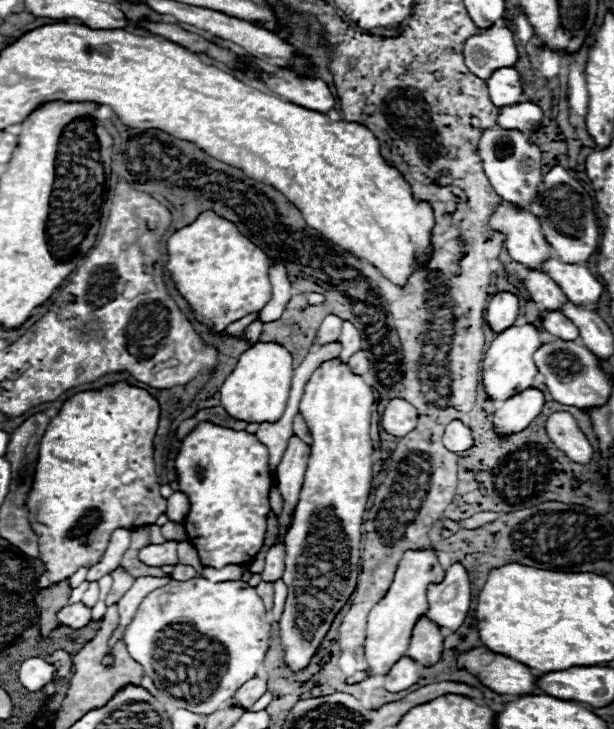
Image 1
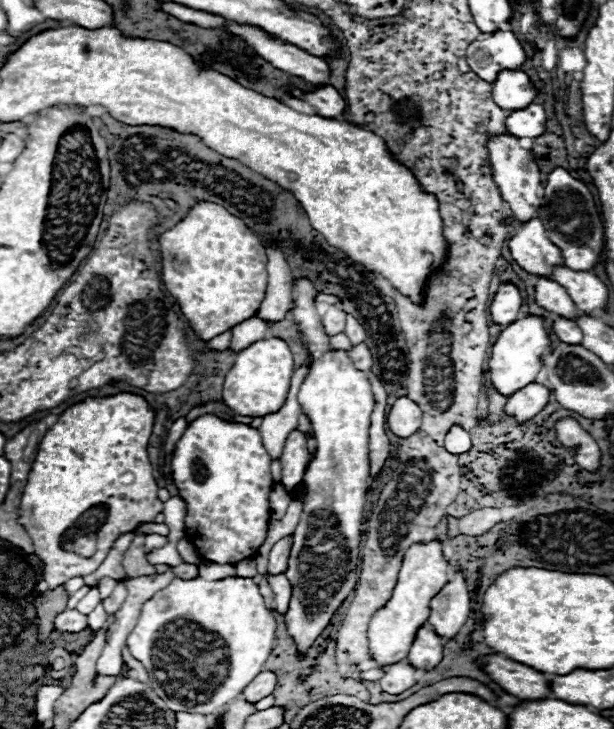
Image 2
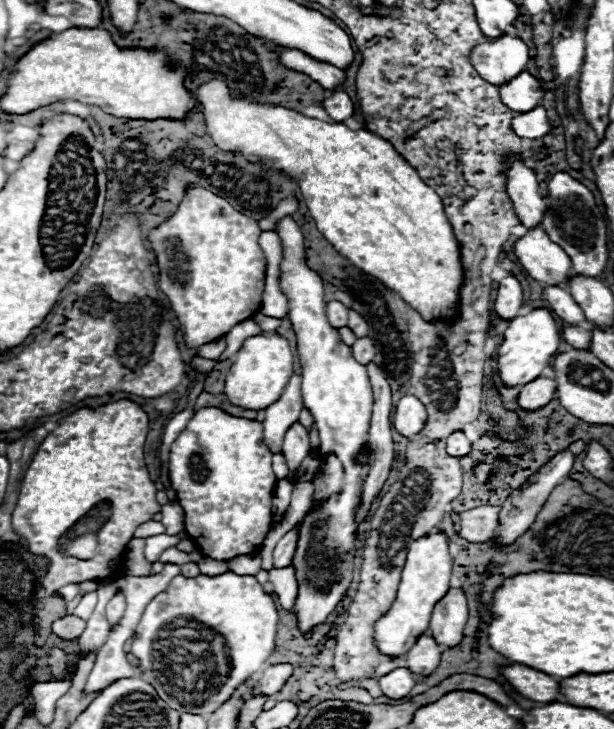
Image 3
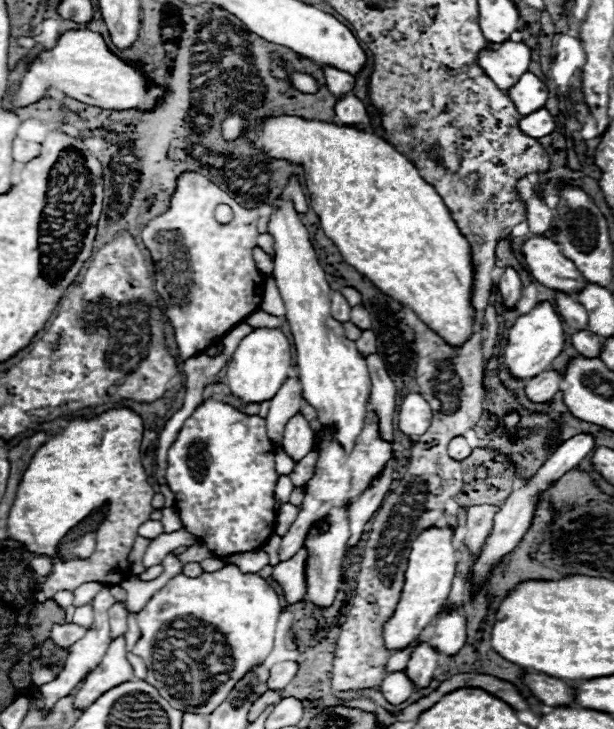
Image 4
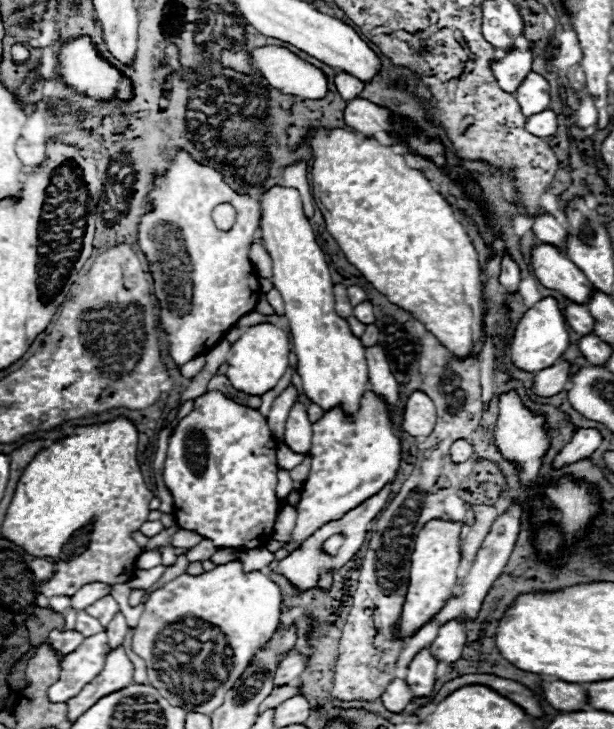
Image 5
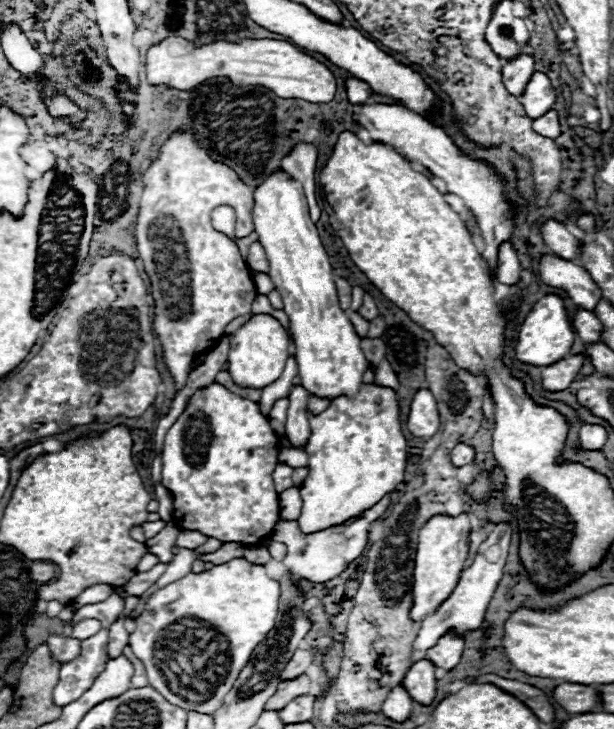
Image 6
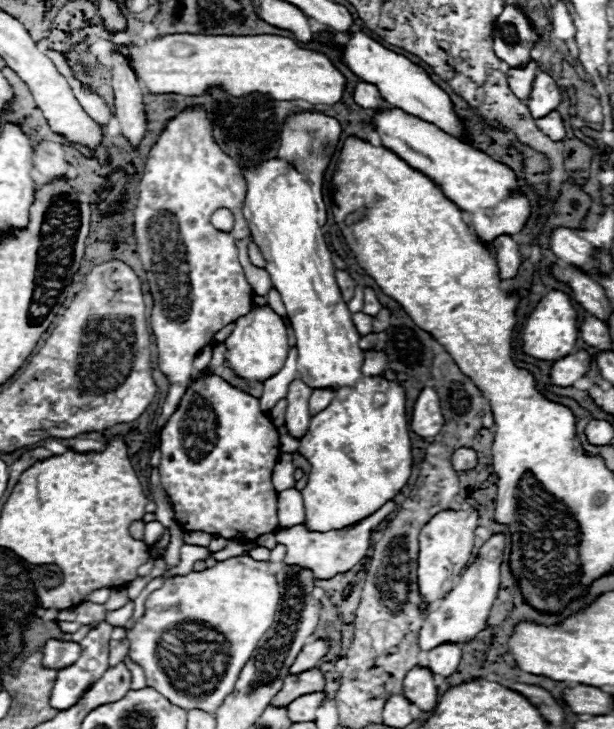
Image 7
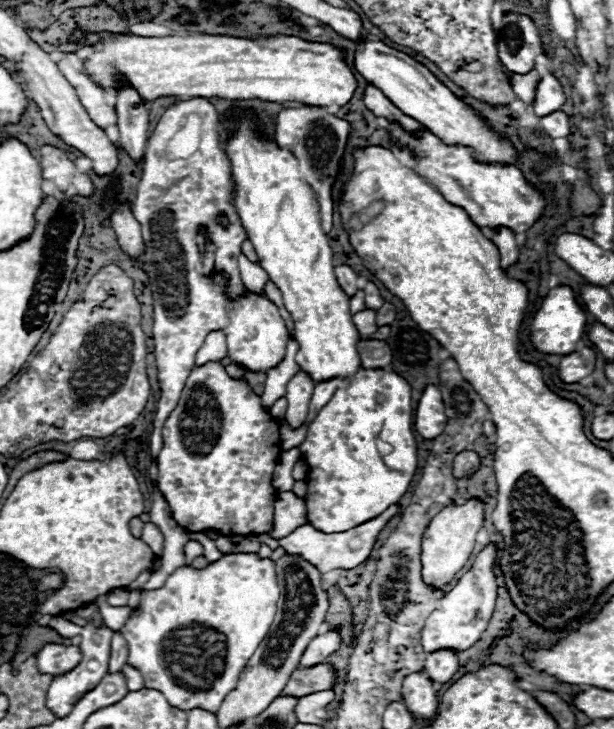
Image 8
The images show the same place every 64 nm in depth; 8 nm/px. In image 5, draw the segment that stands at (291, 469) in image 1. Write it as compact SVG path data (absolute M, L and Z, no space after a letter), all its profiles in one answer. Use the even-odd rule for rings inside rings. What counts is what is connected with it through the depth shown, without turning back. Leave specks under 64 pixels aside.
M298 398L294 402L294 408L290 410L290 416L286 420L286 430L284 430L284 444L294 450L306 454L312 444L312 422L308 420L306 406Z

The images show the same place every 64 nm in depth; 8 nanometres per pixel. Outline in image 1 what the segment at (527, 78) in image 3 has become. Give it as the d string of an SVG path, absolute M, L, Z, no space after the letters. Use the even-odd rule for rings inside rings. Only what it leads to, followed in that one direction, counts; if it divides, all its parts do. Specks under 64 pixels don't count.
M500 68L488 80L488 94L494 106L510 106L522 102L524 90L516 68Z

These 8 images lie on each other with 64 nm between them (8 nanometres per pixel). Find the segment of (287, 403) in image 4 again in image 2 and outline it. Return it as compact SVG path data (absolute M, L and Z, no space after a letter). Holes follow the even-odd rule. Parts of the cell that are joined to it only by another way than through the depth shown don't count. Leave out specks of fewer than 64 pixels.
M302 364L292 376L290 390L288 390L288 396L286 396L286 404L282 404L282 408L278 412L274 412L270 416L264 416L264 420L262 420L260 436L262 436L262 440L266 444L266 450L272 458L280 458L286 438L296 428L298 416L302 414L302 408L300 408L300 402L298 402L298 390L300 390L300 384L304 382L306 372L308 372L308 366Z

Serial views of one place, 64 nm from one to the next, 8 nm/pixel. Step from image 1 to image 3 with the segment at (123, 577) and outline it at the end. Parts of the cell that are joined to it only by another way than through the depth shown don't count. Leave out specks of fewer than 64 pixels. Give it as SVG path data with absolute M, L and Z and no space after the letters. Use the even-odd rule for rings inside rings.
M118 590L116 596L108 602L106 606L106 618L112 626L116 626L120 622L120 618L124 616L124 608L126 608L126 602L124 602L124 594Z

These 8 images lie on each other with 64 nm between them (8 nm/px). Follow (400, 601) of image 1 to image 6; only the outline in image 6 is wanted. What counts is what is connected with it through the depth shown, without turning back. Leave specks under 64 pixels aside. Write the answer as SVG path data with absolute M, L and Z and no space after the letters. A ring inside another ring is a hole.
M438 514L426 522L418 536L416 550L416 566L414 566L414 606L412 620L420 622L428 614L432 614L456 588L464 562L468 558L468 538L470 538L470 514L446 516Z

